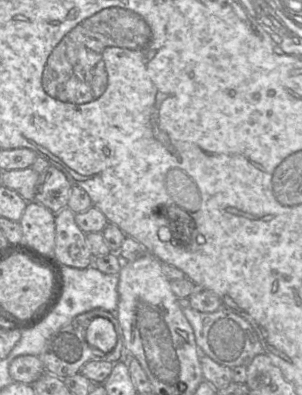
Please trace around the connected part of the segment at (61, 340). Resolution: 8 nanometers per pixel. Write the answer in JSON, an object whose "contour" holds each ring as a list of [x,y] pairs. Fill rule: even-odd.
{"contour":[[[95,308],[88,312],[77,315],[68,325],[63,326],[56,331],[47,340],[41,354],[38,356],[44,365],[45,372],[55,375],[59,378],[66,378],[79,373],[82,367],[89,361],[109,361],[113,364],[121,361],[125,356],[124,336],[116,313],[111,313],[102,308]],[[96,317],[104,317],[112,322],[117,334],[117,343],[115,348],[105,353],[99,349],[93,348],[86,340],[86,330],[91,321]]]}

